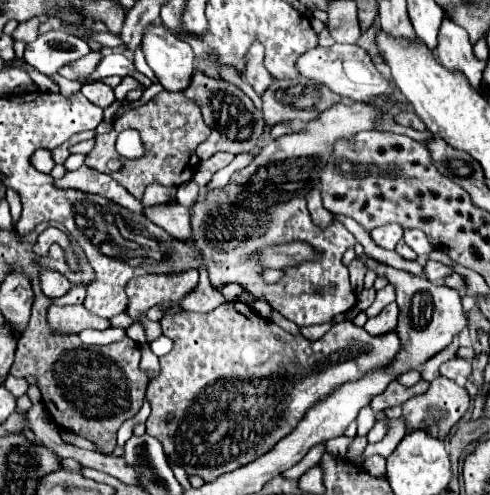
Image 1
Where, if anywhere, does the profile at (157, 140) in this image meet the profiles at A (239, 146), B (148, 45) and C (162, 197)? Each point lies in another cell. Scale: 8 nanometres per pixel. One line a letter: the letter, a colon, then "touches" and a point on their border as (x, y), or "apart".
A: touches (204, 122)
B: touches (172, 91)
C: touches (156, 182)

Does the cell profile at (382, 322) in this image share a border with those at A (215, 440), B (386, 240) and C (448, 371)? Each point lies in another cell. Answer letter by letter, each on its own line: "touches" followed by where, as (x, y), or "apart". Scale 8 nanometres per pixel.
A: touches (376, 335)
B: apart
C: apart

